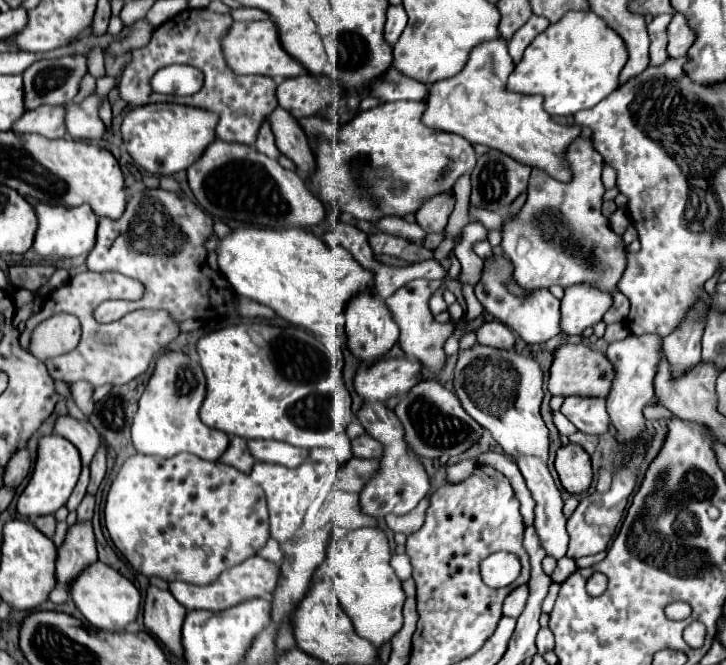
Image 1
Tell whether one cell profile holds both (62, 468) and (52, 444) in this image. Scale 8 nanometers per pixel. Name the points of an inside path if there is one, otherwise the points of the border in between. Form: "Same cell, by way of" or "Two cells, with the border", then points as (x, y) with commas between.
Same cell, by way of (48, 459)

